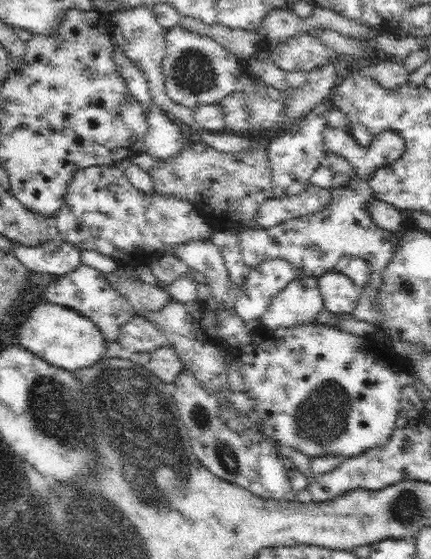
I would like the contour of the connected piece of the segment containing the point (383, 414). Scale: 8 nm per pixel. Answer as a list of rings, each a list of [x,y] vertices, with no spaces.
[[[302,323],[292,326],[277,326],[276,328],[268,328],[260,324],[252,330],[252,344],[242,346],[240,355],[236,358],[240,371],[244,375],[246,382],[246,393],[254,399],[254,410],[258,412],[260,421],[263,423],[266,435],[274,438],[281,446],[294,448],[304,455],[314,458],[316,456],[337,456],[342,462],[349,461],[352,457],[364,454],[366,450],[380,446],[386,446],[390,435],[396,428],[397,415],[400,412],[402,389],[406,385],[410,385],[411,368],[406,360],[400,360],[394,354],[394,350],[389,345],[382,345],[373,341],[369,344],[363,341],[362,336],[355,335],[351,332],[344,332],[336,327],[312,323]]]

